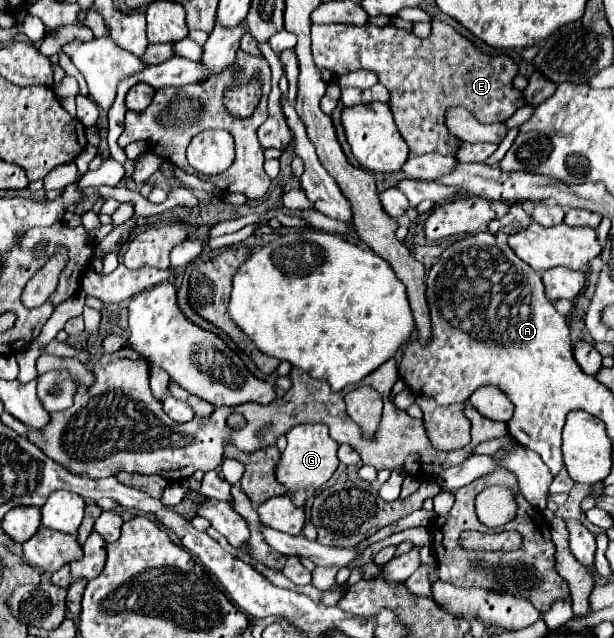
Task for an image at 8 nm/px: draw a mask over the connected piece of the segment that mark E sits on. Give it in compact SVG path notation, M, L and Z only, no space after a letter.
M435 20L433 32L421 40L409 30L401 30L395 26L353 26L353 24L325 24L325 26L313 26L311 28L311 50L313 58L319 70L329 70L333 76L343 76L349 72L355 72L359 68L373 70L379 74L379 82L391 90L391 108L395 124L403 136L403 140L409 144L411 154L427 154L427 152L439 152L439 154L453 154L459 146L459 138L451 136L445 126L445 112L455 106L465 106L471 110L479 122L493 124L493 122L505 122L515 114L517 108L521 108L523 96L519 90L513 88L513 78L517 74L517 66L509 56L487 56L481 50L477 50L469 40L465 40L455 28L451 28L445 22Z

